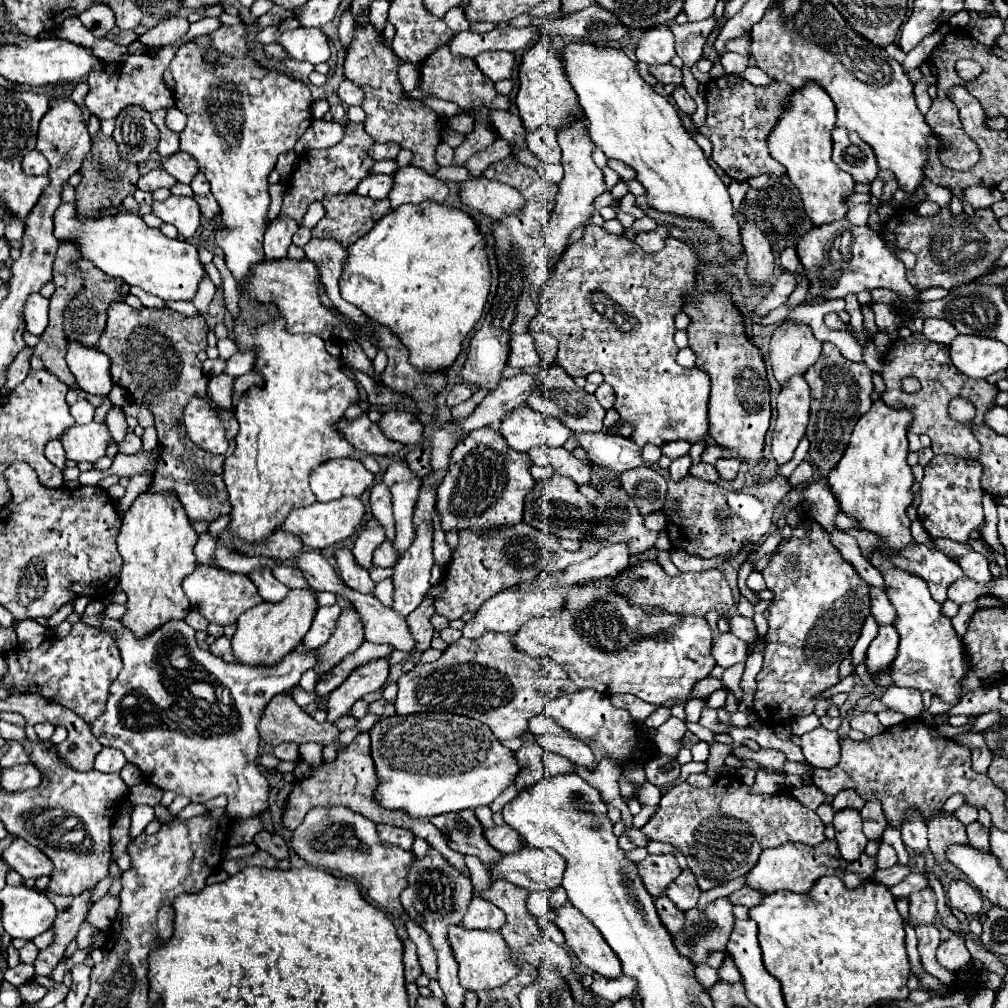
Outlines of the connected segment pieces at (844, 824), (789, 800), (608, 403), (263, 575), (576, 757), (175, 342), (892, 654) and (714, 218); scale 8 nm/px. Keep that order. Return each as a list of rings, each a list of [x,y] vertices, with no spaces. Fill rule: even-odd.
[[[854,808],[838,810],[834,816],[832,824],[836,828],[836,842],[838,842],[842,858],[848,862],[856,860],[866,848],[868,838],[862,832],[862,822],[864,820],[862,820],[860,812]]]
[[[720,776],[704,790],[688,782],[674,786],[662,796],[658,812],[644,824],[642,832],[648,840],[674,844],[686,856],[702,892],[750,872],[758,862],[760,850],[776,848],[786,842],[816,846],[824,840],[820,816],[804,808],[804,804],[792,796],[792,790],[782,788],[774,794],[752,794],[752,786],[732,776]]]
[[[602,382],[602,384],[598,386],[598,390],[594,392],[594,396],[596,396],[598,402],[602,404],[602,408],[606,408],[606,410],[610,410],[610,408],[614,406],[614,402],[616,402],[614,390],[612,390],[610,384],[606,384],[606,382]]]
[[[268,568],[254,570],[254,572],[248,574],[248,578],[256,584],[260,596],[266,602],[282,602],[286,598],[286,594],[290,592],[290,588],[286,588],[282,582],[278,582]]]
[[[536,736],[536,740],[540,742],[540,746],[546,752],[560,754],[560,756],[572,760],[576,766],[590,768],[596,762],[590,746],[586,742],[582,742],[582,740],[576,740],[576,738],[560,738],[560,736]]]
[[[114,302],[108,308],[104,334],[98,340],[98,348],[112,358],[114,384],[122,384],[132,402],[146,404],[154,414],[162,458],[154,472],[150,490],[176,490],[192,522],[214,522],[216,518],[232,512],[222,478],[222,464],[226,456],[210,454],[192,444],[180,416],[188,400],[194,396],[206,398],[208,376],[202,372],[202,362],[196,358],[196,354],[206,348],[206,332],[208,326],[202,316],[186,318],[168,308],[134,310],[126,302]]]
[[[880,626],[878,636],[874,638],[866,654],[866,672],[870,676],[876,676],[890,668],[890,664],[898,654],[898,642],[900,638],[894,626]]]
[[[568,42],[562,60],[566,78],[586,114],[592,142],[600,146],[608,158],[622,160],[636,170],[636,180],[646,188],[652,208],[706,220],[720,234],[726,256],[736,260],[740,254],[740,228],[726,184],[682,126],[674,106],[642,80],[636,62],[632,62],[622,48],[594,46],[590,42]]]

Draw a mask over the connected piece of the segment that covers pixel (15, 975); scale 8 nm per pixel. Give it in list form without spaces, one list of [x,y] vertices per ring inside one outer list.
[[[20,962],[16,968],[8,968],[6,974],[4,974],[4,978],[6,978],[10,984],[20,986],[20,984],[24,984],[24,982],[28,982],[28,980],[34,978],[34,968],[32,968],[30,964],[22,964],[22,962]]]

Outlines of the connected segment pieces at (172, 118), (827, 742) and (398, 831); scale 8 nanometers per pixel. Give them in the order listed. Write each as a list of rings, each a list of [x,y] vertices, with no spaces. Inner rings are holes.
[[[172,106],[166,114],[166,126],[174,132],[182,132],[184,126],[186,126],[186,116],[176,106]]]
[[[822,726],[800,736],[804,758],[816,768],[832,768],[840,762],[840,736]]]
[[[380,824],[378,832],[380,832],[384,842],[400,846],[404,850],[410,850],[412,844],[414,844],[414,838],[416,838],[410,830],[404,830],[404,828],[398,828],[398,826],[386,826],[386,824]]]

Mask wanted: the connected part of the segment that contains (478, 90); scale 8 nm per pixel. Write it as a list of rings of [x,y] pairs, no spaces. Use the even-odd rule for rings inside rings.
[[[450,42],[440,44],[420,66],[420,90],[438,96],[442,100],[448,102],[456,102],[462,110],[472,110],[478,106],[488,106],[492,110],[508,110],[510,108],[510,98],[504,94],[498,94],[494,90],[494,82],[482,74],[482,70],[478,68],[478,64],[474,62],[474,58],[466,58],[466,56],[454,56],[450,52]]]

